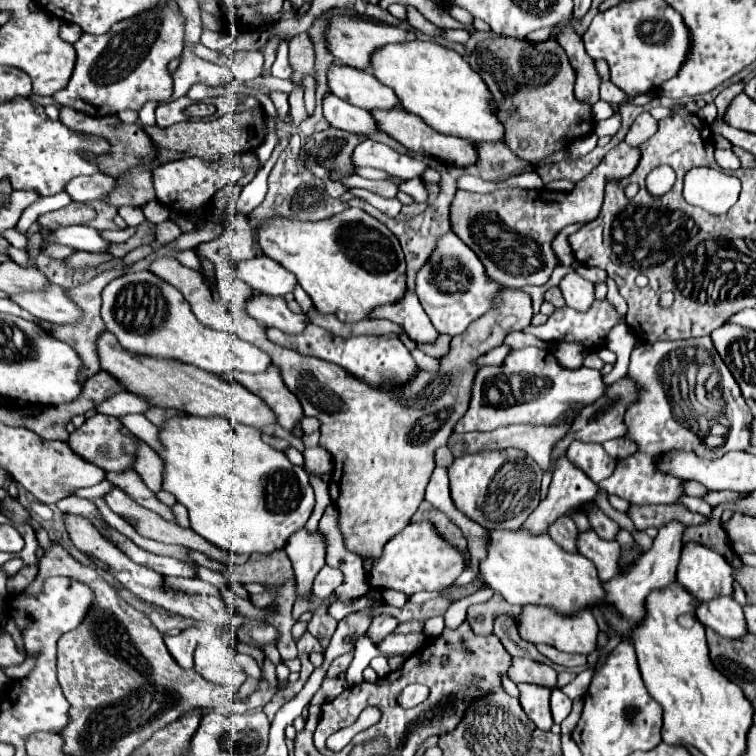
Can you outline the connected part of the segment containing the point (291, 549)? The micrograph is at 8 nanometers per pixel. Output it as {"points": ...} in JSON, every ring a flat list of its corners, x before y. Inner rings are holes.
{"points":[[306,529,298,531,292,539,288,539,284,551,288,553,292,565,296,565,296,597,310,601,312,581,324,565,324,539,320,531,314,535]]}

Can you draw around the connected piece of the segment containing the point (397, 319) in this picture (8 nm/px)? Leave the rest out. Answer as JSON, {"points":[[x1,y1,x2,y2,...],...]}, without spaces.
{"points":[[408,291,408,295,396,305,388,305,382,307,380,311,376,311,376,315,372,315,376,319,390,319,394,323,404,325,408,337,416,343,434,343,438,339,438,331,430,325,428,315,424,313,418,297]]}

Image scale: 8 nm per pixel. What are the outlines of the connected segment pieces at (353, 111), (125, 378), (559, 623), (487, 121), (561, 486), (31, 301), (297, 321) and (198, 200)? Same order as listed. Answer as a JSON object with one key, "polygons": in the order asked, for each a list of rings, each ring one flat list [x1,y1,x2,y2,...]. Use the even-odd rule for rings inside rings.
{"polygons":[[[326,95,324,99,324,117,328,119,330,127,356,133,362,137,370,137,372,133,378,133,378,123,366,109,358,109,350,103,344,103,336,95]],[[108,331,100,337,98,349,104,371,120,377,128,391,152,399,152,403,158,407,174,407,200,417,226,417,232,423,244,423,258,429,276,423,272,411,266,403,262,403,260,397,256,397,256,405,250,405,250,395,242,395,242,389,234,389,234,383,230,381,220,381,220,375,212,375,210,371,186,363,172,363,170,359,148,359,132,355,130,351,124,351,118,339]],[[524,607,522,617,516,621,522,639,530,643,546,643,564,653,580,653,590,655,598,649,598,623,592,611,584,611,584,615,576,615,576,619,560,619,552,615,552,611,544,611,544,607]],[[416,39,382,47,372,55,372,61,374,77,394,89,402,107,422,117,432,129,474,143,504,141,504,125,498,119,498,109,492,105,492,95,486,83,456,51,432,41]],[[566,457,556,463,556,471,552,483,548,487,548,495,538,503,538,507,528,515,520,529,542,535,548,527,566,515,570,509,580,507,580,503,592,501,596,497,598,485,592,483,578,467,574,467]],[[52,285,48,291,42,293,20,293,20,295,10,295,20,307,30,311,34,317,42,321,50,321,54,325,68,325,68,323,78,323,84,315,76,303,72,303,64,291,58,285]],[[272,295,252,297,246,303,246,313,258,319,258,323,262,323,264,327,274,327,288,335,302,333,310,323,310,319,304,313,300,315,292,313,282,297,272,297]],[[250,151,211,163,197,157,191,157,158,165,152,169,156,197,160,203,168,205,170,209,180,209,180,211,204,209,210,205,210,199,220,189,220,173,228,167,239,167,245,170,246,176,238,182,244,186,255,178,258,172,258,159,256,159,255,152]]]}

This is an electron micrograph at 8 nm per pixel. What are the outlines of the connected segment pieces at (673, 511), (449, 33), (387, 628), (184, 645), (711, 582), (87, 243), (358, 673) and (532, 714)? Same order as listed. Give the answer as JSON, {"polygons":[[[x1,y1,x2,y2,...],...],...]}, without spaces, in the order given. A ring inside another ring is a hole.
{"polygons":[[[678,503,672,505,648,505,648,507,630,507,628,517,634,521,638,531,646,531,648,527,664,527,670,521,678,521,684,527,702,525,708,517,702,517,698,513,688,511,686,507,680,507]],[[444,29,444,39,456,41,456,43,466,43,470,39,470,33,466,29]],[[382,613,382,615,372,619,372,625,370,625,368,631,372,631,372,639,376,639,376,643,380,643,380,639,384,639,396,627,398,627,398,619,388,615,388,613]],[[192,627,192,629,184,629,176,637,166,637,164,643,166,643,170,655,174,657,174,661,182,669,192,669,194,667,194,649,198,645,198,639,200,639,200,629]],[[688,543,682,549,676,581,700,603,734,595,732,567,728,561,708,547,694,543]],[[76,225,76,227,62,227,54,231,52,239,44,239,42,247,46,243,62,243,78,251,88,251,88,253,106,253,110,249,110,241,102,237,102,233,94,227,88,225]],[[362,633,362,635,356,635,356,644,354,649,354,658,346,671,346,681,348,685,356,685,356,683,360,683,360,681,364,681,362,677,362,673,366,667,369,666,370,661,374,657,384,656,387,659,394,656,404,657,404,660,408,659,413,655,412,653,404,653,404,654,392,654,392,655,384,655,376,648,374,645,374,641,370,639,370,635,368,633]],[[518,685,520,689,520,703,528,719,540,729,550,731,552,727,552,713,550,713,550,689,540,685]]]}

